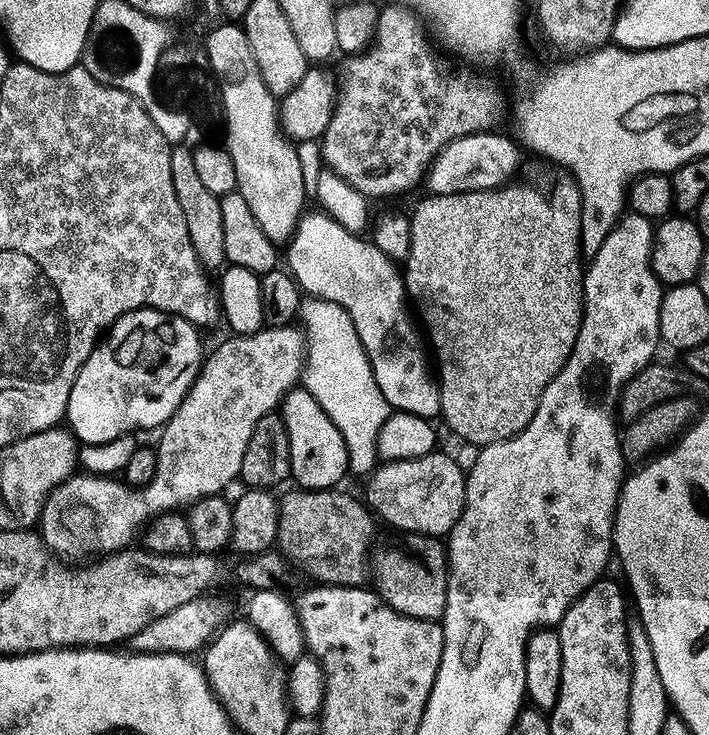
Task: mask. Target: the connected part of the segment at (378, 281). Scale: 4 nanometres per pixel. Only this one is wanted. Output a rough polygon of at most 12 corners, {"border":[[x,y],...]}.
{"border":[[326,212],[286,246],[347,311],[391,409],[440,413],[399,265]]}

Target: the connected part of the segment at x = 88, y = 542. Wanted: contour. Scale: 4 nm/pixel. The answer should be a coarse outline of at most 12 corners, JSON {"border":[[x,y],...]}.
{"border":[[292,324],[207,353],[145,488],[73,474],[38,531],[64,562],[123,552],[223,493],[305,365]]}

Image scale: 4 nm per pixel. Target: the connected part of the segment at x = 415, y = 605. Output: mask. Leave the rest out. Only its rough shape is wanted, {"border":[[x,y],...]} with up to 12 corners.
{"border":[[407,533],[375,553],[374,591],[403,616],[446,610],[445,541]]}

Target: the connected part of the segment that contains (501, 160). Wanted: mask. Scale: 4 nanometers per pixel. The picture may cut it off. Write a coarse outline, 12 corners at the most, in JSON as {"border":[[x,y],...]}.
{"border":[[499,131],[451,140],[426,177],[433,196],[503,188],[520,164]]}

